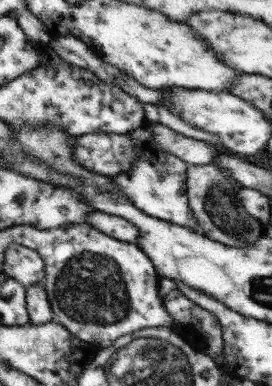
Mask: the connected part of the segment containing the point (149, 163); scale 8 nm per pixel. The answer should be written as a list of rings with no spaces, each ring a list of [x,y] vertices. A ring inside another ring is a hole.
[[[137,127],[128,132],[134,144],[134,159],[130,169],[118,175],[110,177],[112,183],[118,188],[126,199],[137,210],[147,216],[171,221],[171,224],[187,227],[201,235],[198,224],[192,217],[186,197],[186,163],[180,158],[173,156],[164,148],[161,148],[152,138],[145,127]]]

